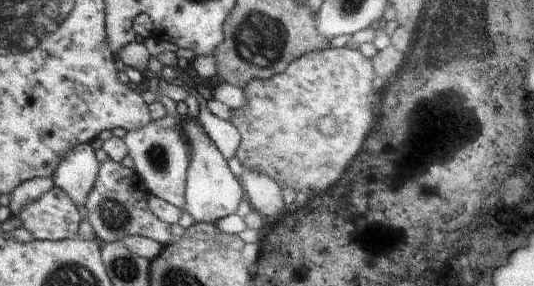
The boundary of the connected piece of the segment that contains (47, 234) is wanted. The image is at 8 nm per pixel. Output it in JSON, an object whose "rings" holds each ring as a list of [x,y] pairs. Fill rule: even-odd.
{"rings":[[[56,186],[17,216],[34,240],[77,240],[83,221],[77,207],[72,197]]]}

